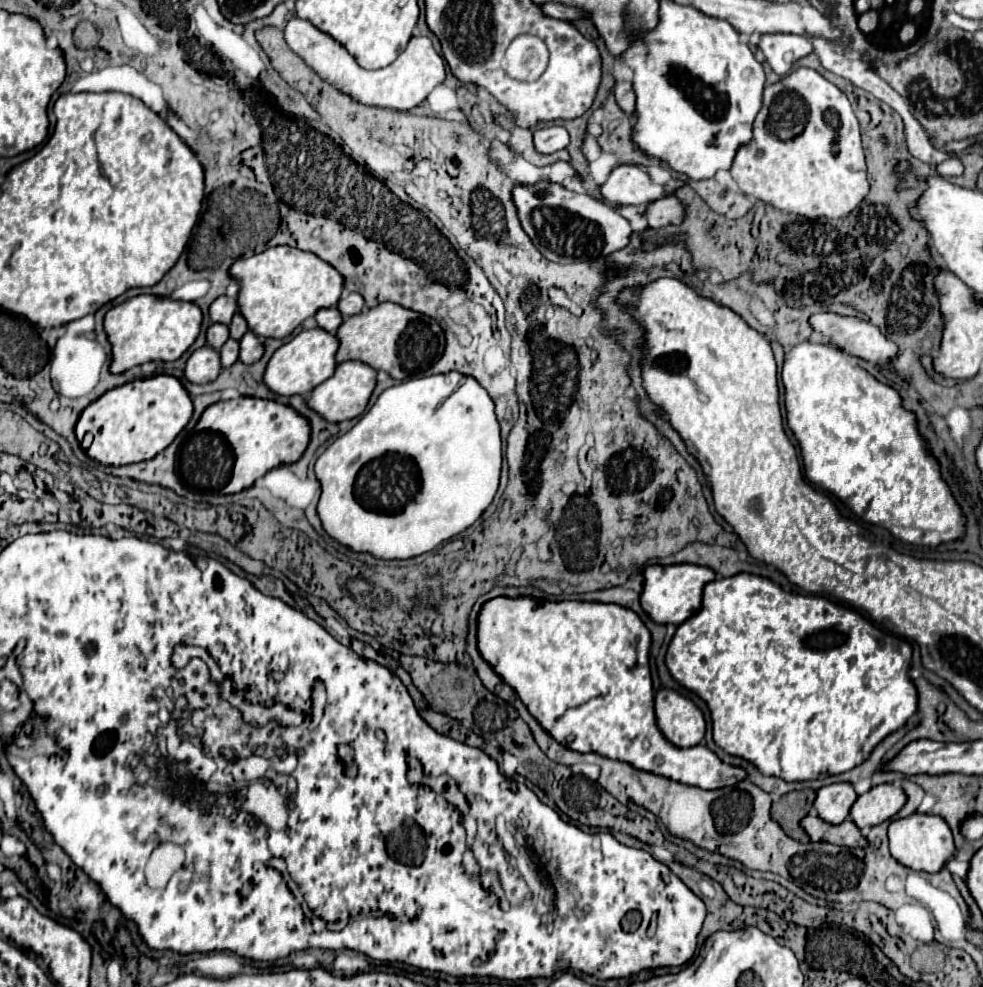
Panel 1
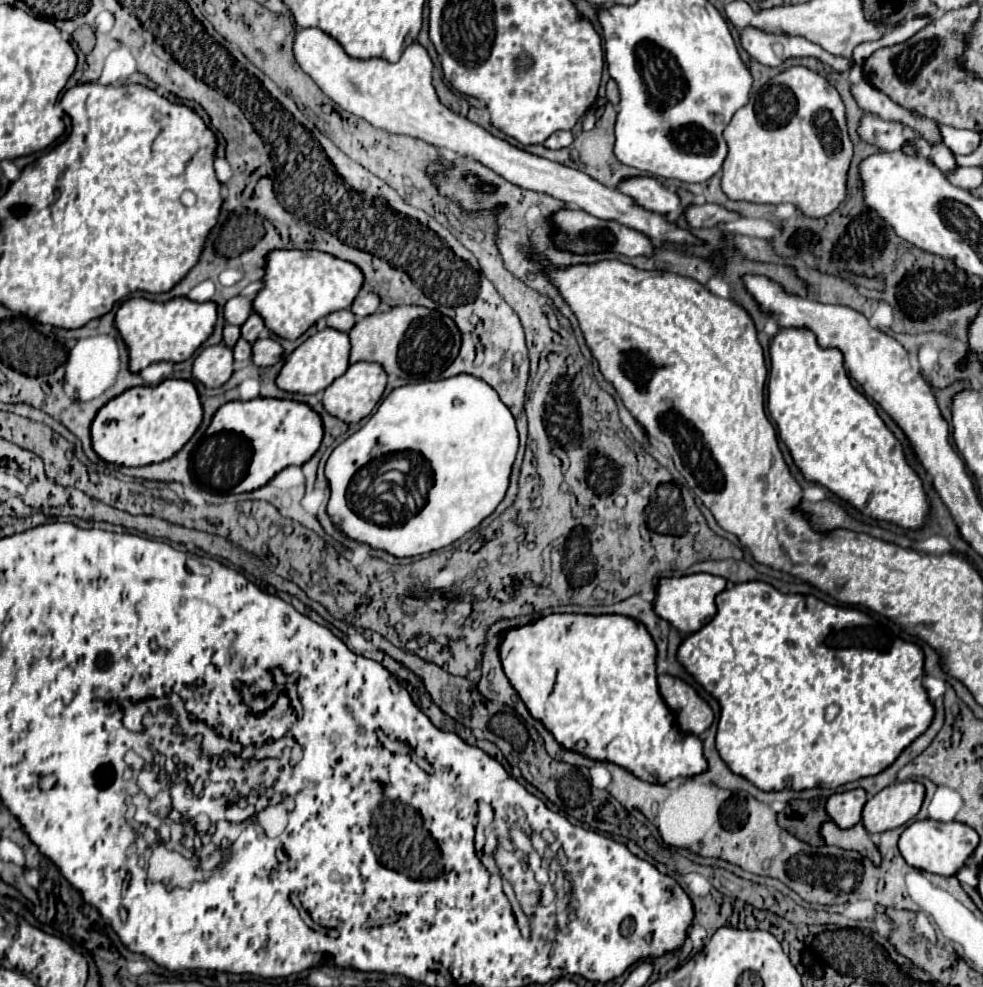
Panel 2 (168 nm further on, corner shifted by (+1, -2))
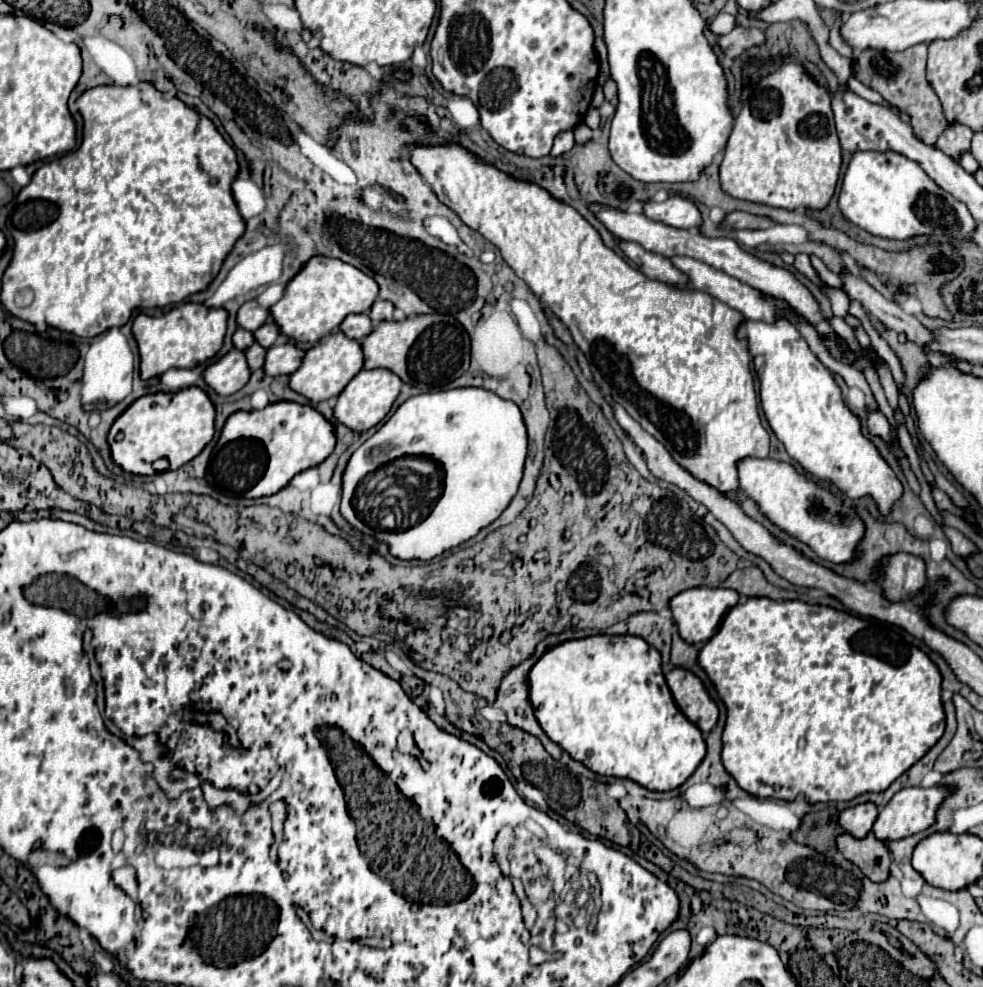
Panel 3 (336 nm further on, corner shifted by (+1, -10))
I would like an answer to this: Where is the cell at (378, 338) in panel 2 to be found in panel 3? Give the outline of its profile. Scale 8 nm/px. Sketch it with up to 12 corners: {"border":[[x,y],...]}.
{"border":[[454,316],[380,322],[364,368],[426,392],[462,376],[470,338]]}

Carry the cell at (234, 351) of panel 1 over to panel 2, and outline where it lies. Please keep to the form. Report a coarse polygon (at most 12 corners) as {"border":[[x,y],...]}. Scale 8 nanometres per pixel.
{"border":[[240,338],[234,350],[234,362],[240,366],[252,356],[252,346]]}

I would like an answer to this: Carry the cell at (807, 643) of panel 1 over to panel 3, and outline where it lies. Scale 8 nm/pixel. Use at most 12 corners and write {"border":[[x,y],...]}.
{"border":[[670,600],[758,798],[884,792],[942,674],[830,606]]}

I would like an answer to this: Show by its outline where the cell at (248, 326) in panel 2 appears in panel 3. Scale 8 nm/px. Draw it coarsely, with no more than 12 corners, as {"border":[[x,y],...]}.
{"border":[[272,318],[254,332],[260,346],[270,348],[280,336]]}

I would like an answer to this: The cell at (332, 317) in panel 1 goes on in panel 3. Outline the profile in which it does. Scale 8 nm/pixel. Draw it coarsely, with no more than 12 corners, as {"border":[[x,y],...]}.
{"border":[[350,314],[340,330],[364,340],[372,330],[368,314]]}

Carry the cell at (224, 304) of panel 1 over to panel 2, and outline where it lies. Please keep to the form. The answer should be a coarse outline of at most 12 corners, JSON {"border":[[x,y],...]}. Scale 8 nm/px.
{"border":[[234,296],[224,306],[226,324],[240,326],[252,312],[252,302]]}

